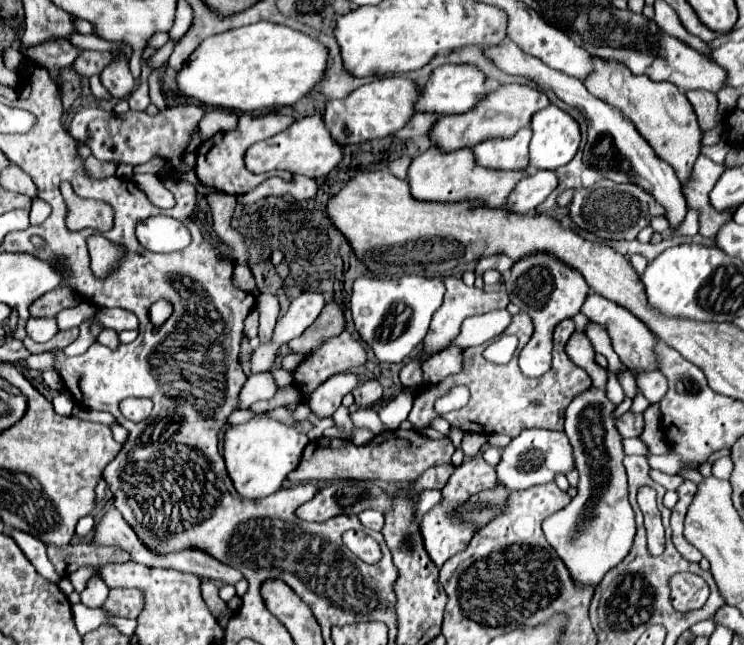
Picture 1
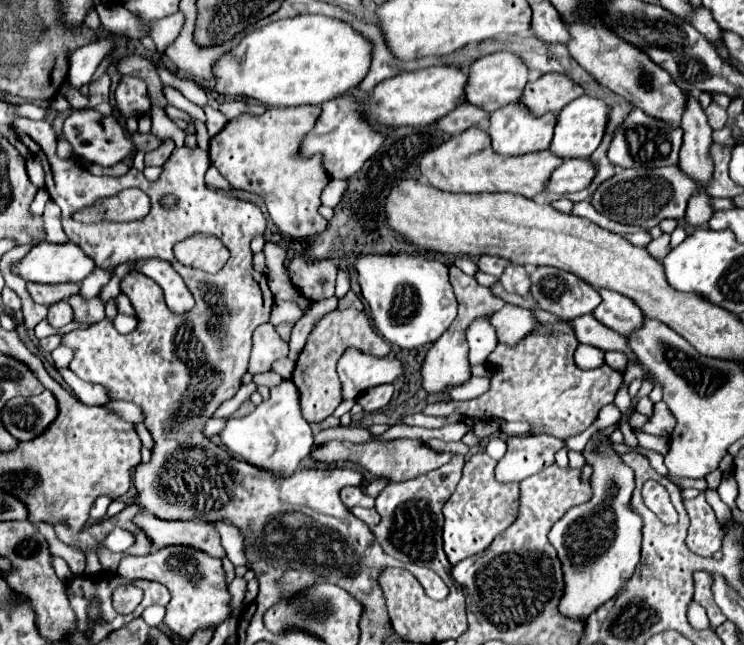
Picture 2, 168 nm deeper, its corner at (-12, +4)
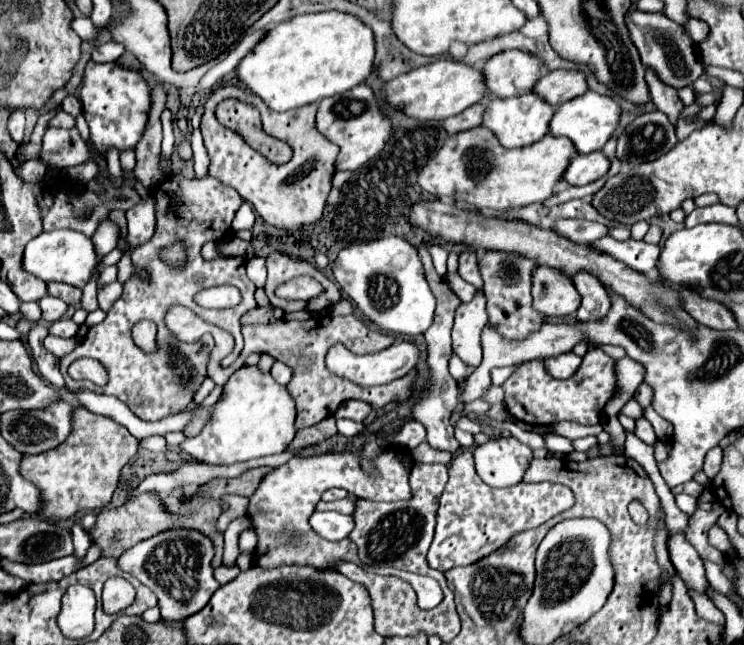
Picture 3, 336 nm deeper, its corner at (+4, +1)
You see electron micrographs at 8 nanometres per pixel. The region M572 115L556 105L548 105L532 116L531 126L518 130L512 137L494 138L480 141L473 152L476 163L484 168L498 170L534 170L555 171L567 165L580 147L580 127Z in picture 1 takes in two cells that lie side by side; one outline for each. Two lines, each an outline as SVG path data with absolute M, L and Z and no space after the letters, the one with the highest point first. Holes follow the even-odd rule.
M556 105L537 111L531 119L532 137L529 143L529 166L534 170L555 171L567 165L580 147L580 127L572 115Z
M527 126L518 130L512 137L480 141L473 147L476 163L484 168L498 170L530 168L531 137L531 126Z

